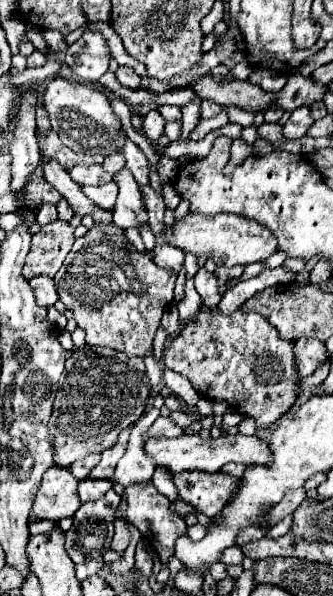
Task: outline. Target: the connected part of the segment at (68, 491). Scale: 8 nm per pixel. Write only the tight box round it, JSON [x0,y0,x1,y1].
[31,467,81,521]

